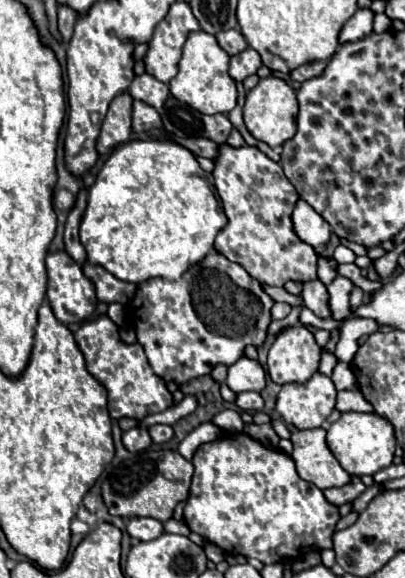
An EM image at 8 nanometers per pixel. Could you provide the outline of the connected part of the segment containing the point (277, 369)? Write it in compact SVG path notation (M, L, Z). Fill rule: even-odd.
M297 324L281 332L269 348L267 372L273 382L307 382L319 370L321 346L317 344L313 332Z

